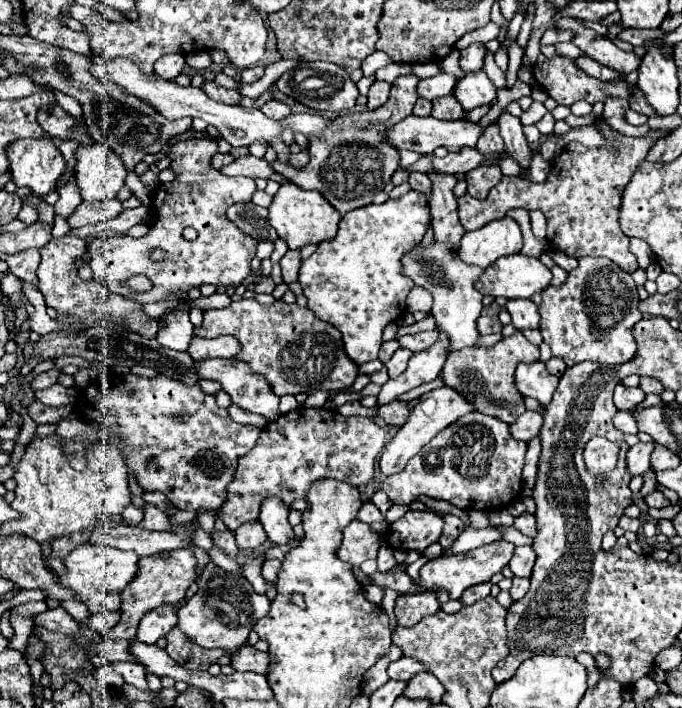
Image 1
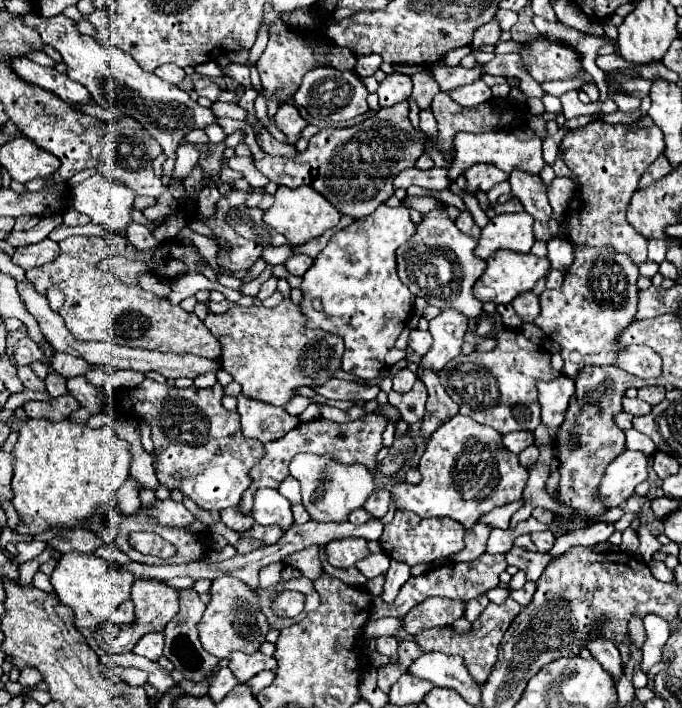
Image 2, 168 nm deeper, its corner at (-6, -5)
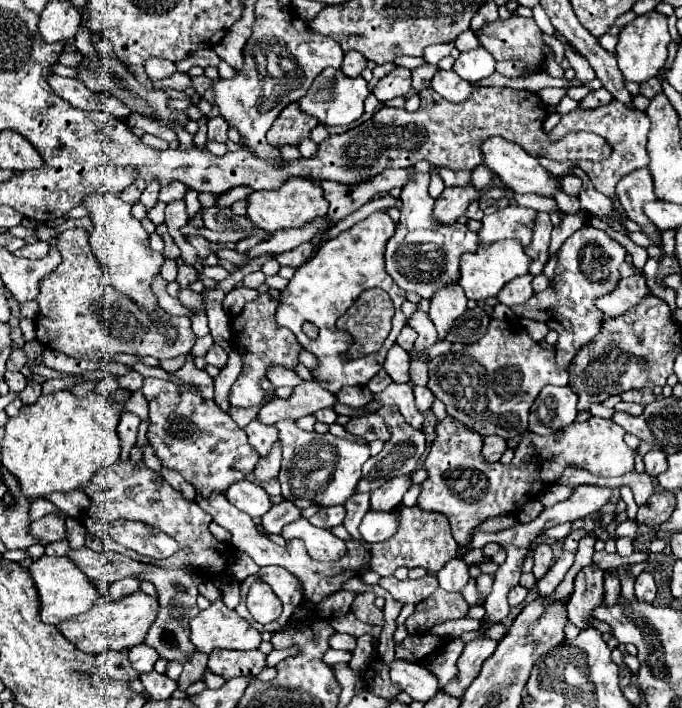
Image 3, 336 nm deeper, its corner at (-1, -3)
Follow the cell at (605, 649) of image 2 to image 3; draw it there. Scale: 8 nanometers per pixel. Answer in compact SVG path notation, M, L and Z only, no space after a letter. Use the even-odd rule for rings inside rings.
M590 564L590 566L584 566L574 578L574 592L568 600L566 616L580 630L588 628L586 618L590 616L590 608L594 608L594 604L602 602L602 596L604 596L602 574L604 572L596 564Z

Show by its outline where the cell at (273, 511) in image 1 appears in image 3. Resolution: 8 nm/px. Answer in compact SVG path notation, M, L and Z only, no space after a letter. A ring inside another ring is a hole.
M240 480L240 482L234 482L230 488L226 488L224 496L228 498L228 502L232 502L238 510L246 512L248 516L256 518L256 516L264 516L270 508L272 508L272 502L270 498L266 496L266 492L248 482L248 480Z

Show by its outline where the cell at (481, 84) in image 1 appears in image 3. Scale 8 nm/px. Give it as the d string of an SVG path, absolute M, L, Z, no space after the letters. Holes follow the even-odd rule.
M438 70L436 74L434 74L434 78L432 78L432 82L430 82L430 86L440 94L440 96L444 96L446 100L450 100L450 102L464 102L470 94L472 94L472 86L470 86L470 82L466 82L466 80L462 80L456 72L444 72L444 70Z

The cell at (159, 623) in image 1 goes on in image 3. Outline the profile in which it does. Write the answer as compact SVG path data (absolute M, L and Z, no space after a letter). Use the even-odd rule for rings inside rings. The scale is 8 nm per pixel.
M138 644L128 650L128 658L130 658L132 668L138 674L146 674L146 672L154 670L154 662L158 660L158 652L154 648L150 648L148 644Z

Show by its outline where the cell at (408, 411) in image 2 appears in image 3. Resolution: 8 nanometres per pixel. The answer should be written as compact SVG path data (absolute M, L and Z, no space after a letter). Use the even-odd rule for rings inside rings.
M416 386L414 388L414 396L416 396L416 404L418 404L418 410L420 412L428 412L432 408L432 402L434 402L434 396L428 388L424 386Z

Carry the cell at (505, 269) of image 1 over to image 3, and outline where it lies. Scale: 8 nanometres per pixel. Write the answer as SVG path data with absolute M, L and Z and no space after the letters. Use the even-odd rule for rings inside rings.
M498 240L494 244L480 244L474 254L462 254L460 258L460 284L470 300L486 300L498 296L502 286L512 278L528 274L530 258L526 256L518 240Z

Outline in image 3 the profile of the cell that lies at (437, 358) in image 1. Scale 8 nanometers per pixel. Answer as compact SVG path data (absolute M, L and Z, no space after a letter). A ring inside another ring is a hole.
M460 282L446 284L444 288L436 290L434 296L430 298L430 318L438 330L438 336L444 338L448 330L452 328L454 320L466 310L466 294L462 292Z

